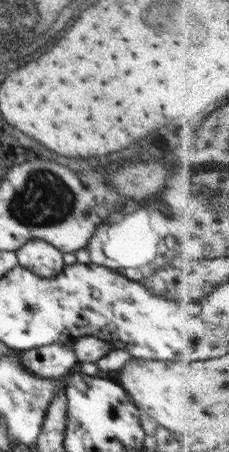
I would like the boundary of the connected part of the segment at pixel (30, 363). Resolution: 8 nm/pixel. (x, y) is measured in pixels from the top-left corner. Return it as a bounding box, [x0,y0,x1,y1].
[21,342,80,379]

